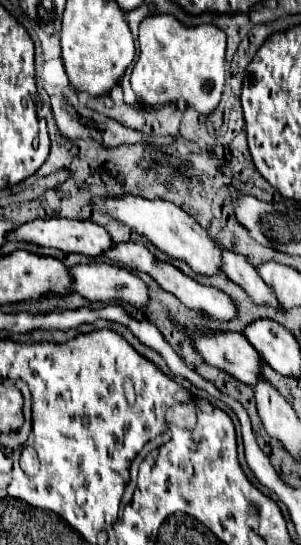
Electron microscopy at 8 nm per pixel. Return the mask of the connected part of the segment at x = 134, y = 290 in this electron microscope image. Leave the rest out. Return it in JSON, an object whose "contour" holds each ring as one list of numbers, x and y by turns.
{"contour":[[107,263,69,269,73,291,89,301,127,301,143,307,149,301,145,283,131,271]]}

